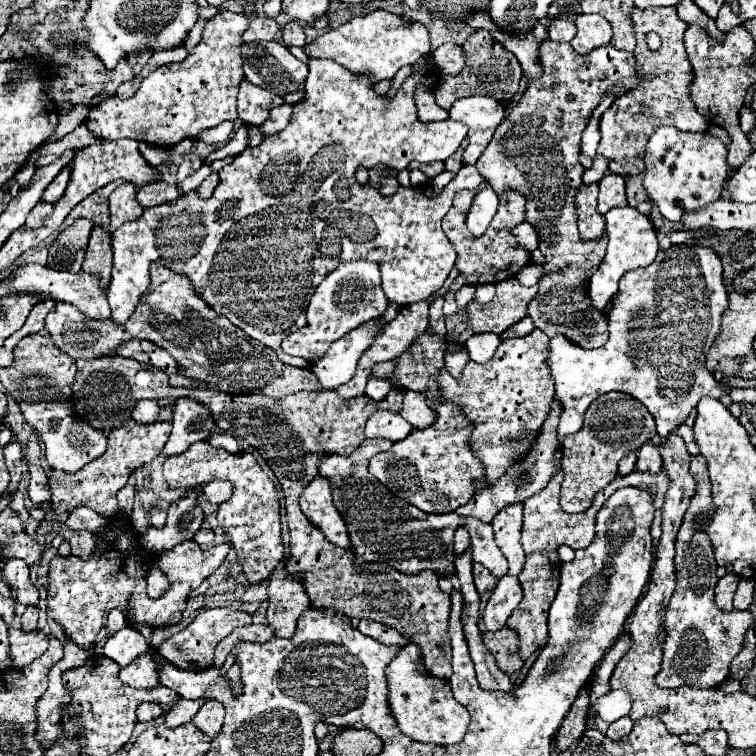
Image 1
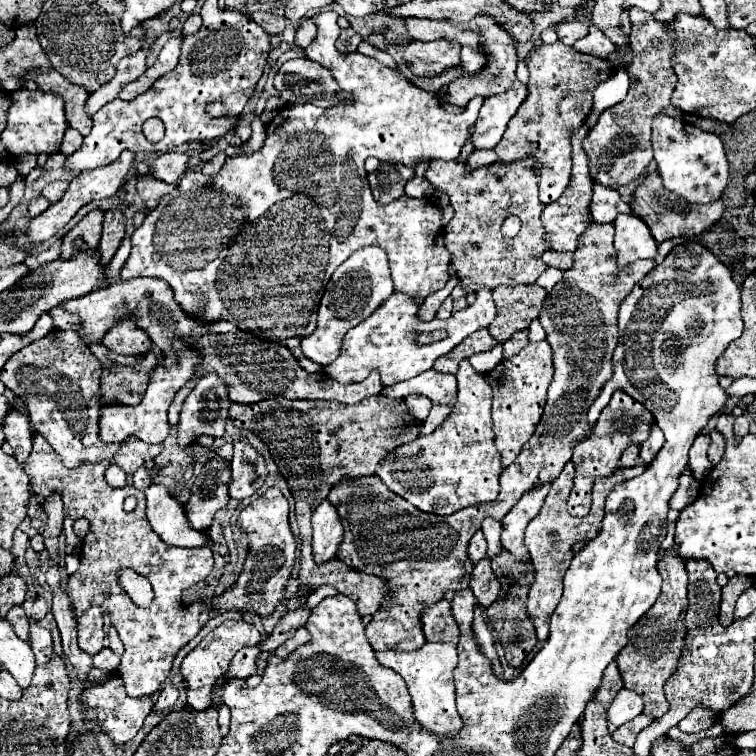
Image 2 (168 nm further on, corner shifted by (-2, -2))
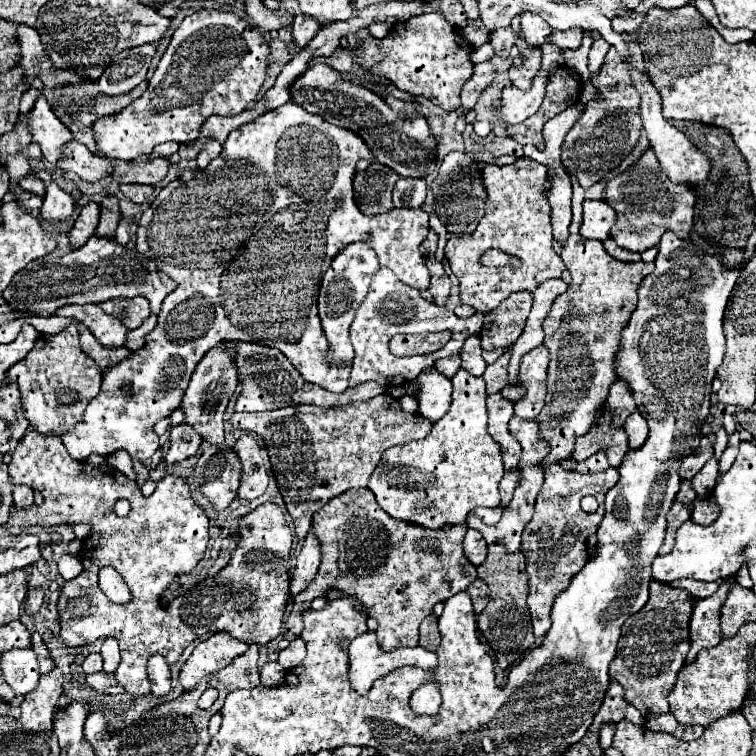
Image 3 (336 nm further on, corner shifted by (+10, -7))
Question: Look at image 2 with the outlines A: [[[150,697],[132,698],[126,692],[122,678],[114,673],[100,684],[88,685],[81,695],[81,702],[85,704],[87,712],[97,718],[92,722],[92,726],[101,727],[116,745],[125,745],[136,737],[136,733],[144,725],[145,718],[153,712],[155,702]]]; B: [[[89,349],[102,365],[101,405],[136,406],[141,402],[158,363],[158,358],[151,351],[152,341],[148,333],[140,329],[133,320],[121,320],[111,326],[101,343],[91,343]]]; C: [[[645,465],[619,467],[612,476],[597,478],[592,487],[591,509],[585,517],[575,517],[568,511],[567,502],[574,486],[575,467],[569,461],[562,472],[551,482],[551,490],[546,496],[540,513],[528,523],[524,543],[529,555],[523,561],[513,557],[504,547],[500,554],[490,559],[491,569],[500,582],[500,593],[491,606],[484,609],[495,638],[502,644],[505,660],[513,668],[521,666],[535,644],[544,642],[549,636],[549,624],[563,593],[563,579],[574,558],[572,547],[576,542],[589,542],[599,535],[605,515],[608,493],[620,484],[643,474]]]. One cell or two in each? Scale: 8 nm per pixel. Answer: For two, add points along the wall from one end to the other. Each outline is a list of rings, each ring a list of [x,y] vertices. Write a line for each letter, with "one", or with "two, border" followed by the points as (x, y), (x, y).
A: one
B: two, border (100, 343), (103, 343), (113, 352), (131, 354), (133, 356), (150, 351)
C: two, border (529, 555), (534, 569), (534, 579), (527, 594), (526, 612), (533, 622), (538, 640)

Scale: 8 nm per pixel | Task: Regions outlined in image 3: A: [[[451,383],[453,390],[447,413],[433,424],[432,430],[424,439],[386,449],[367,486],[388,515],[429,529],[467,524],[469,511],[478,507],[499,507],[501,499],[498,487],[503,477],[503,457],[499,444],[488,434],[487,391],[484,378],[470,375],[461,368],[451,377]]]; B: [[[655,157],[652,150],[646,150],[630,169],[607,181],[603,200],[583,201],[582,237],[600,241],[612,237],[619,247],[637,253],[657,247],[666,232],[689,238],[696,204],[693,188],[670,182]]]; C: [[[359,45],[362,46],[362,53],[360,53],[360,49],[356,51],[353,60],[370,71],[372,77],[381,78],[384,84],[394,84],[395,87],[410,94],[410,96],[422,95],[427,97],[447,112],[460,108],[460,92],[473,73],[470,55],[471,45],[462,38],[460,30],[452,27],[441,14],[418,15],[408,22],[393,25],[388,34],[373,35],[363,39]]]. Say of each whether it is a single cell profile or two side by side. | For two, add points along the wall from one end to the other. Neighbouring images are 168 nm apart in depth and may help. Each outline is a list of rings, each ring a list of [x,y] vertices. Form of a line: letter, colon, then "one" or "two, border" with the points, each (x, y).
A: one
B: two, border (603, 200), (609, 204), (616, 215), (616, 220), (609, 229), (610, 236)
C: one

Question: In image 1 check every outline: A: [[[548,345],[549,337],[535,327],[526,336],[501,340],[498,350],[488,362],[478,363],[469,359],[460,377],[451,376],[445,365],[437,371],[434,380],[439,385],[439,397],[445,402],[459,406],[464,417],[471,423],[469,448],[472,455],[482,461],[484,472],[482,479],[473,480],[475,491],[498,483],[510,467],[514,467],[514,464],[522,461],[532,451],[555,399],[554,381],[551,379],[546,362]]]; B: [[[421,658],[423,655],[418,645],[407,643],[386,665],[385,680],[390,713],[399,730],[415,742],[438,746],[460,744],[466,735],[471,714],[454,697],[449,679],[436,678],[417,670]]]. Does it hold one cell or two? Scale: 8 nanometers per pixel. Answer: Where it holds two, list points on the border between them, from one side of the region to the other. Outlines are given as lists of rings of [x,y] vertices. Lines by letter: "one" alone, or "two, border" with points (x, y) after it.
A: one
B: one

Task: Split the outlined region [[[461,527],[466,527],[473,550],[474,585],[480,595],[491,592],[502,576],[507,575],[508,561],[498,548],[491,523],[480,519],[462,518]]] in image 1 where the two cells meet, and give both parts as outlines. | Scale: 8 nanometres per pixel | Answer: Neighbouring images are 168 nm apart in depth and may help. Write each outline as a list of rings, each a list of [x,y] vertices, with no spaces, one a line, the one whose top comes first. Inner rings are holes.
[[[462,518],[461,527],[466,527],[470,535],[473,562],[482,563],[496,578],[507,575],[508,561],[498,548],[491,523],[480,519]]]
[[[473,562],[472,573],[474,578],[474,585],[476,585],[480,595],[484,594],[485,592],[490,593],[493,591],[499,580],[499,578],[492,576],[487,568],[482,566],[482,563]]]

